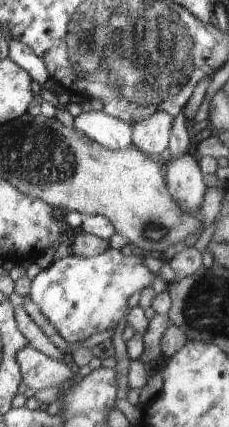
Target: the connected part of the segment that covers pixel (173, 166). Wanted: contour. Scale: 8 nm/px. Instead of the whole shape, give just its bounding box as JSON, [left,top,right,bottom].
[166,153,209,213]

